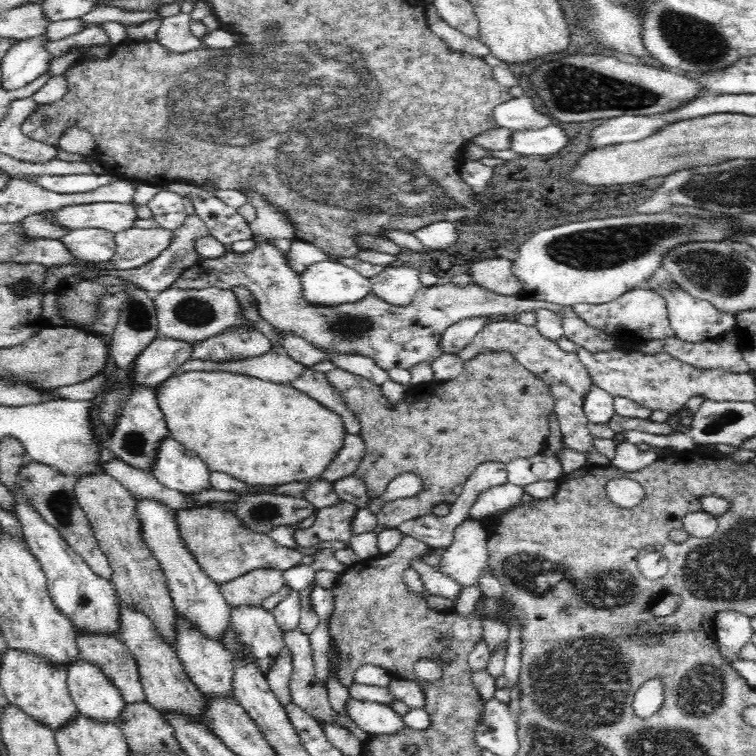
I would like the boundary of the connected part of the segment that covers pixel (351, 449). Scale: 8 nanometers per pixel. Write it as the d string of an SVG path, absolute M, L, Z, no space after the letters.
M347 433L344 436L342 448L336 452L336 458L330 466L326 466L326 474L318 480L333 482L352 475L352 472L358 468L364 452L366 452L366 443L358 434Z

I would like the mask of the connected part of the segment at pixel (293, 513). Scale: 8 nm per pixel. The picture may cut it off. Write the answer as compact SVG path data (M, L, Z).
M276 493L242 495L235 503L238 521L248 530L260 534L269 534L276 527L296 527L302 520L316 515L318 510L302 497Z

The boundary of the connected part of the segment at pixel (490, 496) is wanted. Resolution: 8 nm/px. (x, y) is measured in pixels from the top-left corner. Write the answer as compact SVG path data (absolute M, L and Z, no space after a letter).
M508 482L500 486L491 486L478 495L476 502L470 509L468 519L486 520L495 512L510 509L521 499L524 493L523 486Z

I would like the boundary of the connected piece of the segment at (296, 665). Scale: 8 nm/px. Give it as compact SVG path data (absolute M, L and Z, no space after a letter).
M299 627L293 628L289 630L287 633L284 633L284 646L288 647L290 651L292 651L292 674L290 675L290 690L291 690L291 701L294 704L297 704L304 710L307 714L318 718L318 722L322 725L326 725L327 723L340 723L344 724L344 727L353 733L356 736L356 739L360 740L363 744L366 743L371 735L367 734L359 728L350 717L343 717L341 714L334 712L332 706L330 705L330 701L328 701L328 692L326 691L326 685L324 683L320 683L318 681L318 677L316 677L316 667L314 666L313 661L313 652L311 649L311 644L309 641L309 636L302 633Z

